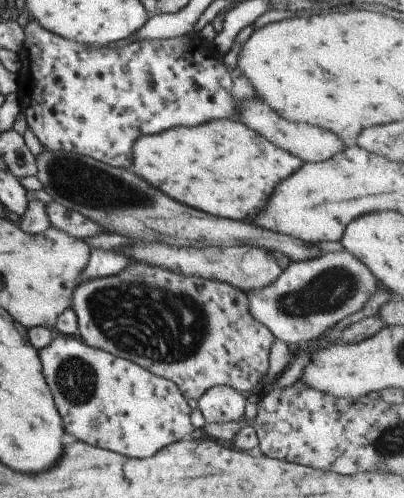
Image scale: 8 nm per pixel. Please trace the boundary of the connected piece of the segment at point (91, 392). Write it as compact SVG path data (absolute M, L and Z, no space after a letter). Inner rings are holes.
M66 335L52 338L44 348L37 350L37 355L64 432L76 440L124 456L146 458L162 446L188 439L194 430L188 419L191 408L178 387L130 360L88 346L79 337Z

